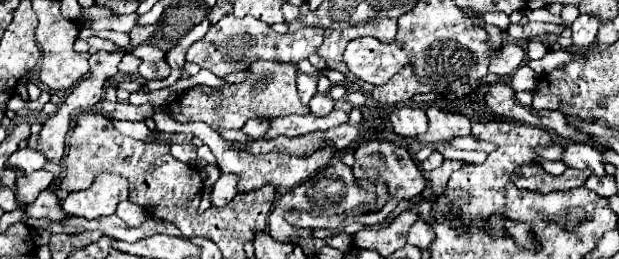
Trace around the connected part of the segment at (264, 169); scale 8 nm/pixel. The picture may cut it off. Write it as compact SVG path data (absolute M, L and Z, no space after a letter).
M156 108L154 112L154 122L156 122L156 130L166 133L185 133L192 134L198 137L206 146L210 146L212 154L216 156L218 160L218 166L222 172L228 172L228 174L236 174L240 176L238 180L238 194L248 194L248 192L254 192L254 190L260 190L262 186L266 184L272 184L274 188L294 188L302 182L306 182L310 176L314 176L318 170L324 170L330 160L334 158L334 146L332 142L326 142L320 150L316 150L314 154L310 156L288 156L288 154L280 154L280 152L270 152L270 154L260 154L260 156L254 156L246 150L240 150L236 148L232 142L224 140L218 132L214 132L208 124L203 122L190 122L186 124L176 124L174 120L168 120L168 116L164 116L164 108Z

